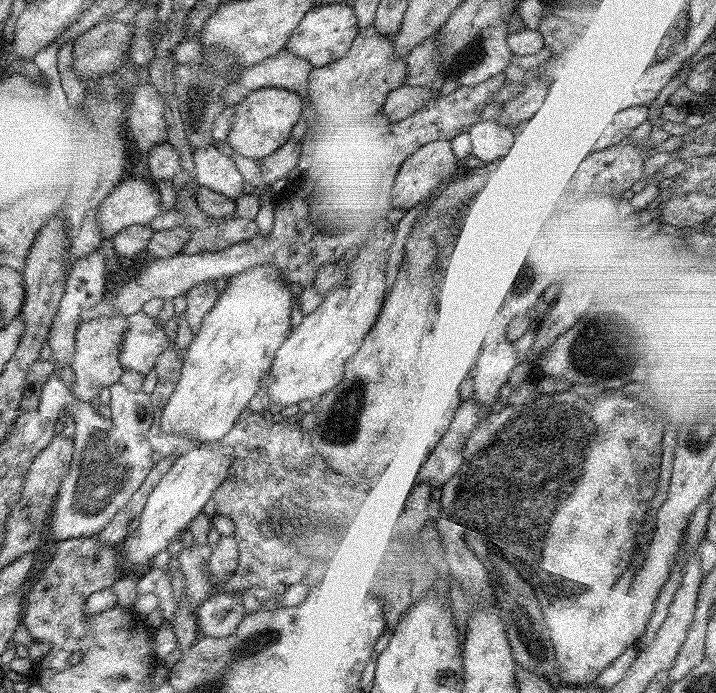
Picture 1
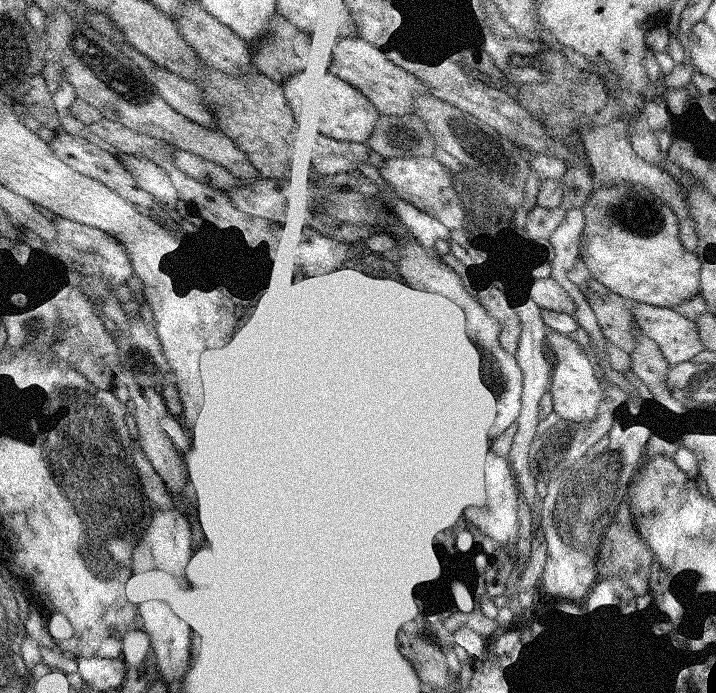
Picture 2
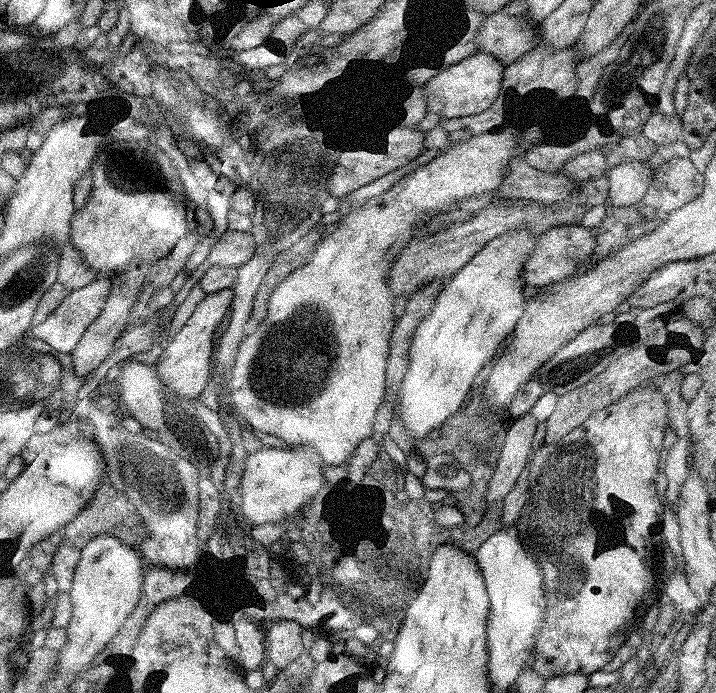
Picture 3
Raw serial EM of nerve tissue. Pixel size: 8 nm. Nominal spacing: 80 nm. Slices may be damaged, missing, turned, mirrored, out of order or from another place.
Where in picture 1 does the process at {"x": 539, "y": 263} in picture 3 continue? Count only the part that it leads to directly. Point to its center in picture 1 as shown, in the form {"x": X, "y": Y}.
{"x": 419, "y": 174}

